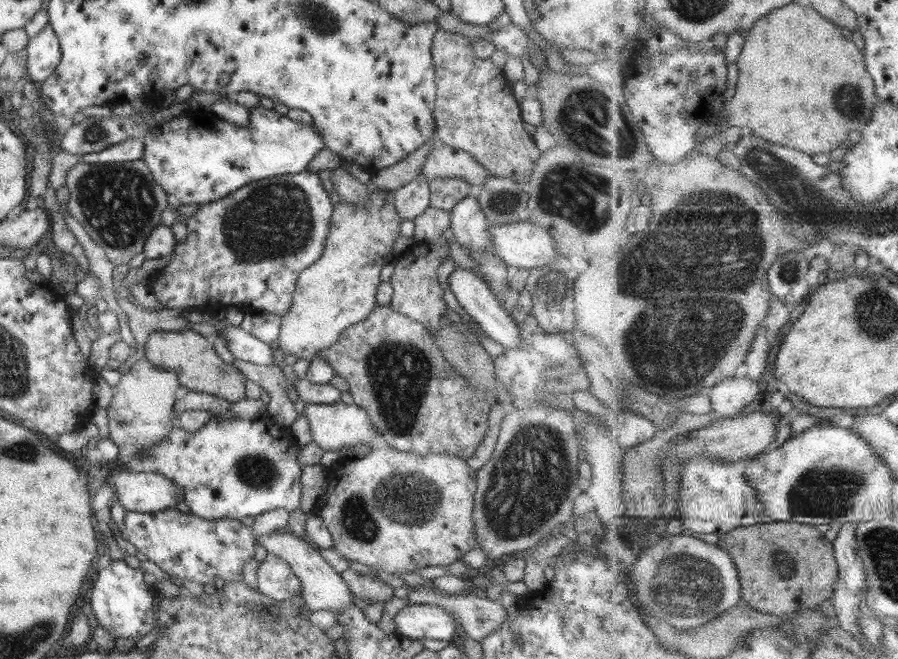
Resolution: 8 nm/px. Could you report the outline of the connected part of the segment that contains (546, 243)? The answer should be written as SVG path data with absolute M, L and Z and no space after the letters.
M527 221L489 225L493 254L512 271L537 269L557 255L556 242L547 232Z

